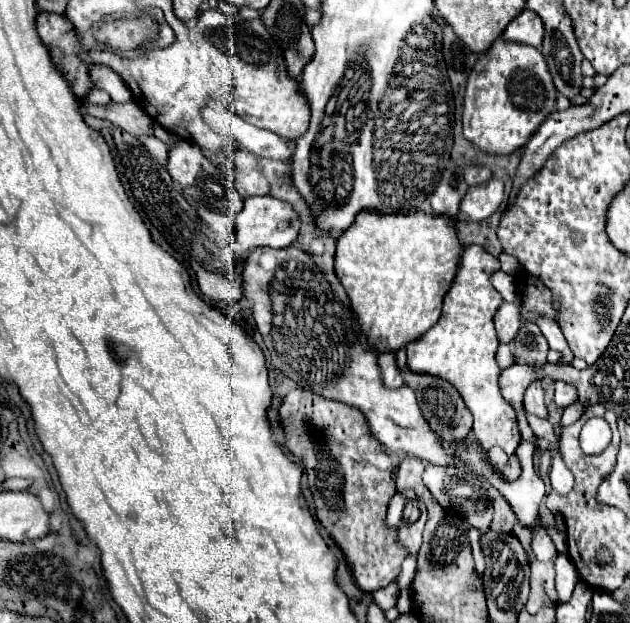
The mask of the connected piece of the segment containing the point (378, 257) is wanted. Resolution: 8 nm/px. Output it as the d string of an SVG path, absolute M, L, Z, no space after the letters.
M422 209L394 215L360 211L356 215L354 223L338 237L336 275L352 301L352 309L358 315L362 331L372 341L376 351L398 351L440 319L442 299L456 277L460 257L462 245L456 235L456 219L450 215L426 213Z

